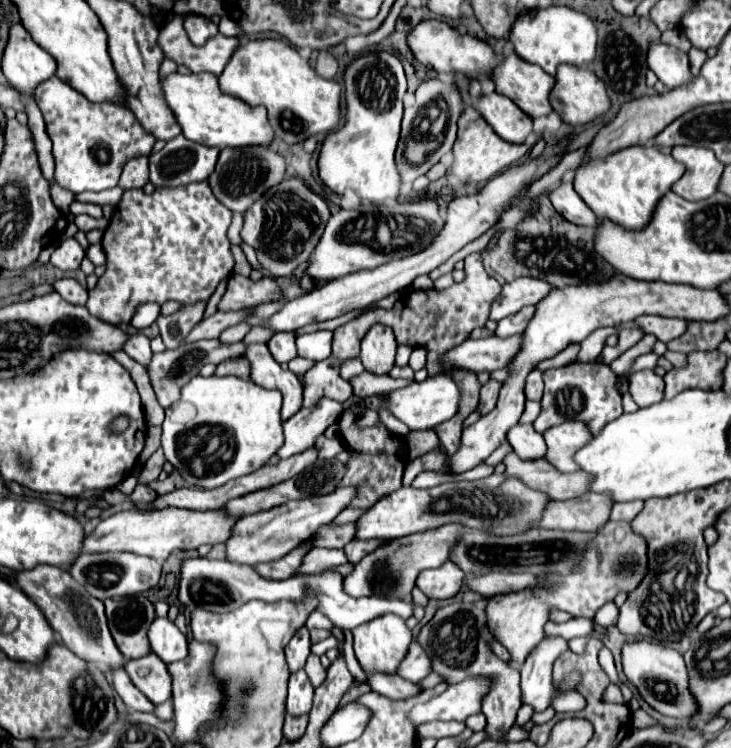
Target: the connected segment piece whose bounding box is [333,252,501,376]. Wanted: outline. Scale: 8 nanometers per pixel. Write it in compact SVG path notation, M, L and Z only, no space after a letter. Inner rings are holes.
M481 252L469 254L467 256L467 274L465 280L459 284L453 284L447 290L413 290L405 294L405 298L399 298L397 304L391 310L375 308L335 330L333 336L333 356L341 360L349 360L359 356L359 342L365 336L365 332L371 328L371 324L381 322L393 328L395 338L399 344L409 344L409 346L423 346L429 350L427 356L427 372L439 374L439 356L451 350L453 346L461 344L463 340L469 338L473 328L479 328L487 322L489 316L489 306L501 292L501 286L497 280L493 280L485 268L483 268L483 258Z

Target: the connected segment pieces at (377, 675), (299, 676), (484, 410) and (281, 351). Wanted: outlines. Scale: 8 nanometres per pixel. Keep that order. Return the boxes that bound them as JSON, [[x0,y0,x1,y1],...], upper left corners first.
[[365,672,419,700],[287,670,313,716],[477,380,501,416],[267,332,297,364]]

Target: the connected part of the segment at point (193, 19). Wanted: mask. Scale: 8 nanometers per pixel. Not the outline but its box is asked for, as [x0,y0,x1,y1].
[185,14,219,46]

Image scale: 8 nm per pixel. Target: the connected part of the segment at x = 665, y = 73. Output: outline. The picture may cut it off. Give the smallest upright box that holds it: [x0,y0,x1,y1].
[647,42,695,90]

